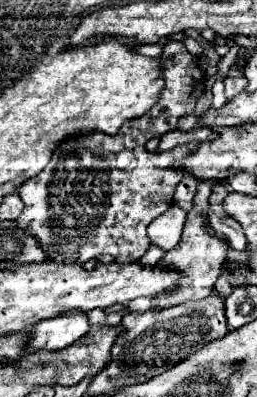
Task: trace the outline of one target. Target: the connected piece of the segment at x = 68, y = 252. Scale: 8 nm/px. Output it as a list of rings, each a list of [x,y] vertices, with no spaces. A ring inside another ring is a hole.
[[[149,117],[127,121],[115,137],[105,133],[79,135],[63,143],[53,163],[19,189],[25,203],[17,225],[31,233],[43,247],[47,261],[77,263],[97,255],[111,255],[117,263],[135,263],[149,249],[149,223],[173,203],[173,193],[183,173],[171,169],[171,161],[183,161],[197,143],[179,145],[167,153],[149,153],[145,143],[177,129],[177,117]],[[91,155],[91,157],[87,157]],[[65,157],[79,157],[81,163],[65,167]],[[87,159],[91,159],[87,163]],[[101,161],[101,163],[93,163]]]

